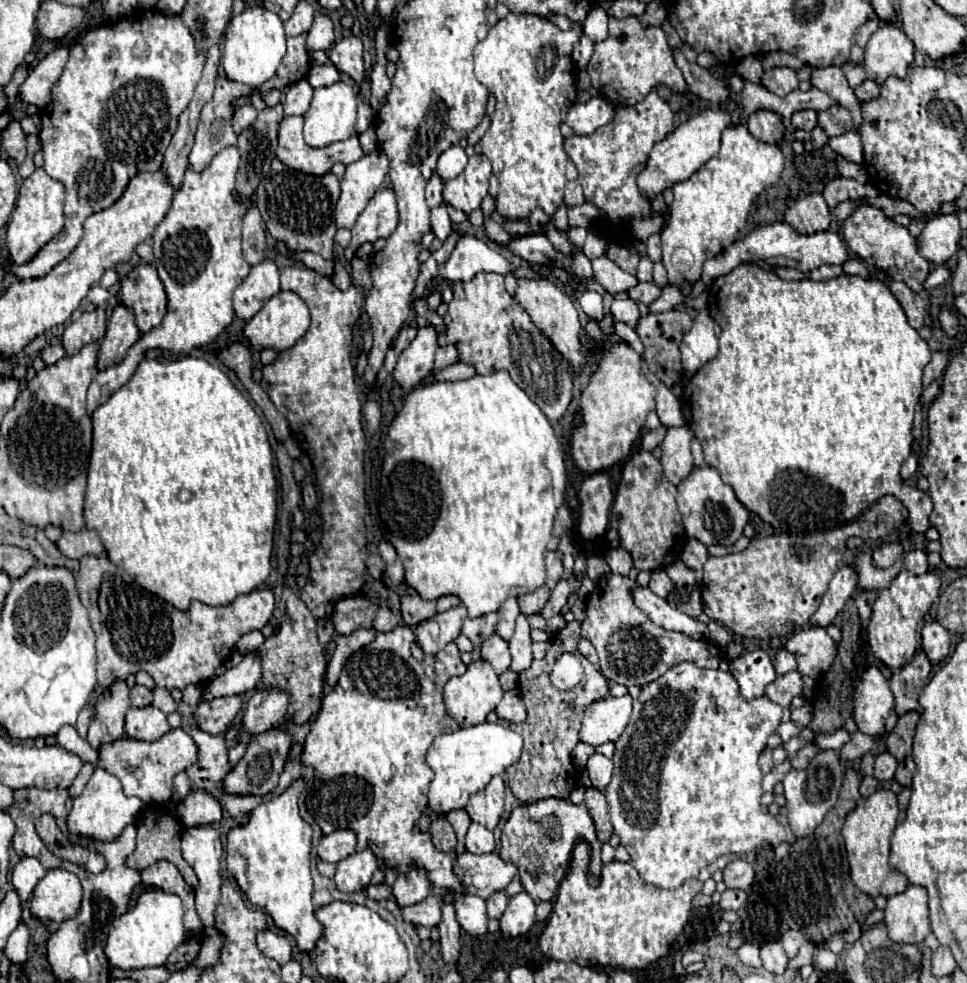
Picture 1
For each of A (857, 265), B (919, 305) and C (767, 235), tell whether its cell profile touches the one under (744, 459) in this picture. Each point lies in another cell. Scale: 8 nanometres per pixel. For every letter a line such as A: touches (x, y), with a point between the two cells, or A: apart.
A: touches (858, 276)
B: touches (900, 306)
C: touches (728, 273)

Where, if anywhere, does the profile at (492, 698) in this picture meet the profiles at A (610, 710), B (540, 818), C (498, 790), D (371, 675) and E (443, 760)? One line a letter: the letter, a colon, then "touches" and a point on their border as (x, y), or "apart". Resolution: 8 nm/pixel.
A: apart
B: apart
C: apart
D: touches (443, 698)
E: touches (472, 725)

